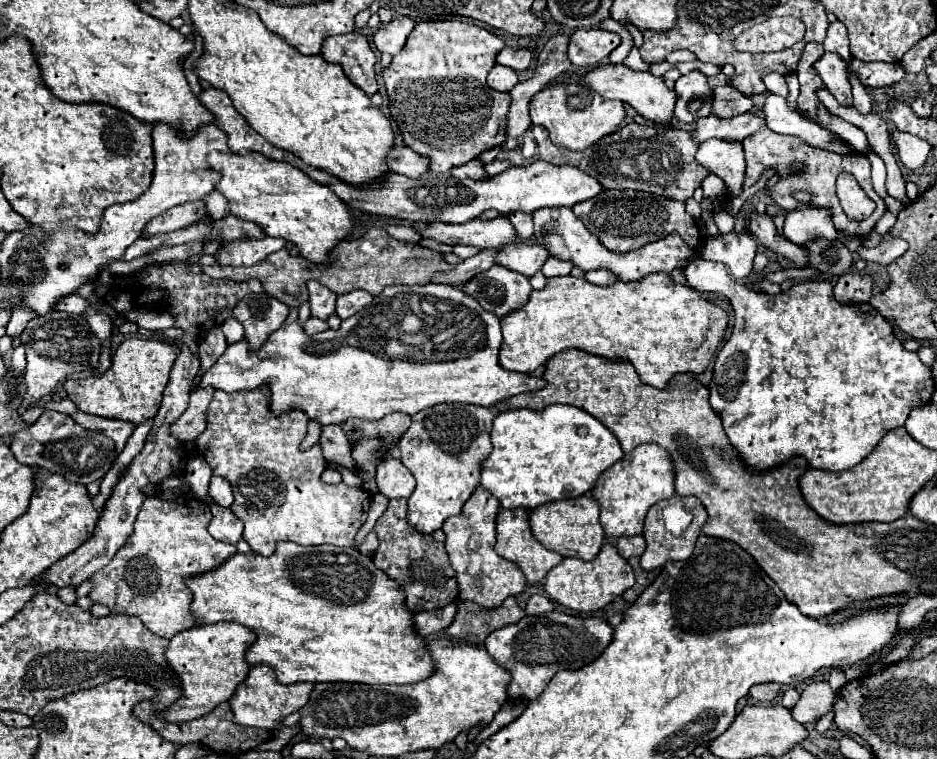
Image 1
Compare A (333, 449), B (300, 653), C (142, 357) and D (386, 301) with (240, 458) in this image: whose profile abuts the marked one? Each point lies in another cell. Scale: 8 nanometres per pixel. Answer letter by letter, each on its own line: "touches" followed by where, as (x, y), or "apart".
A: touches (321, 451)
B: touches (303, 545)
C: apart
D: touches (267, 401)

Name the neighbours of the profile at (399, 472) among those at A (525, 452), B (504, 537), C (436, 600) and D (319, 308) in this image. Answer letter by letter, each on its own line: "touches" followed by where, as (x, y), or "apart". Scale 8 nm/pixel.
A: apart
B: apart
C: touches (399, 497)
D: apart

